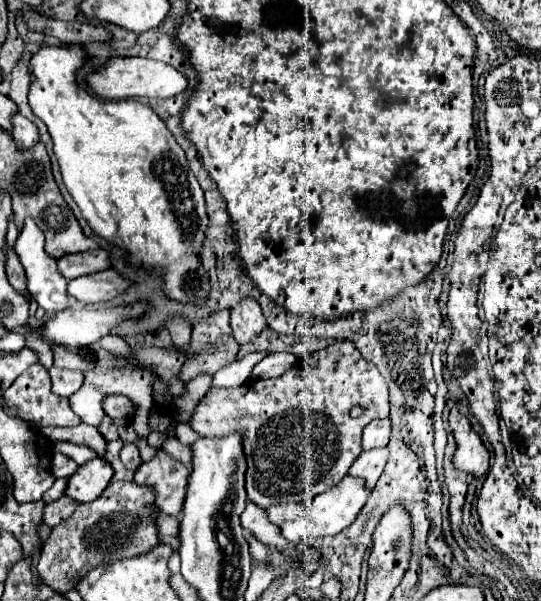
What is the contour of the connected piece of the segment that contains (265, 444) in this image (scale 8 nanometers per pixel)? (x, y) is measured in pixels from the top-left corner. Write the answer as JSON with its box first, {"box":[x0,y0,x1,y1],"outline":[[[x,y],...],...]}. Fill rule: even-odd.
{"box":[188,342,390,510],"outline":[[[336,342],[324,350],[314,352],[306,360],[298,360],[290,370],[278,378],[262,380],[250,378],[236,388],[210,388],[208,394],[194,408],[188,424],[200,436],[224,436],[236,430],[244,432],[244,454],[248,462],[246,470],[246,492],[248,500],[262,510],[272,504],[288,504],[312,500],[314,496],[336,486],[354,460],[362,452],[362,430],[376,418],[386,418],[390,410],[388,384],[378,368],[364,360],[352,342]],[[354,406],[364,408],[358,418],[350,418]]]}

